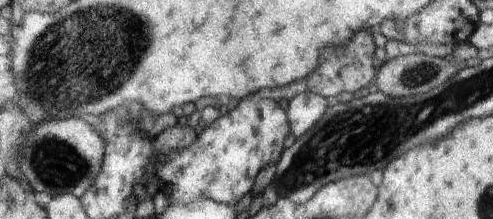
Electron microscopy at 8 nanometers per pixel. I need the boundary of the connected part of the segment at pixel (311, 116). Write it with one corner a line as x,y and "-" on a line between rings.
315,92
296,94
289,100
287,107
291,122
291,133
296,138
307,133
321,119
328,107
327,98

